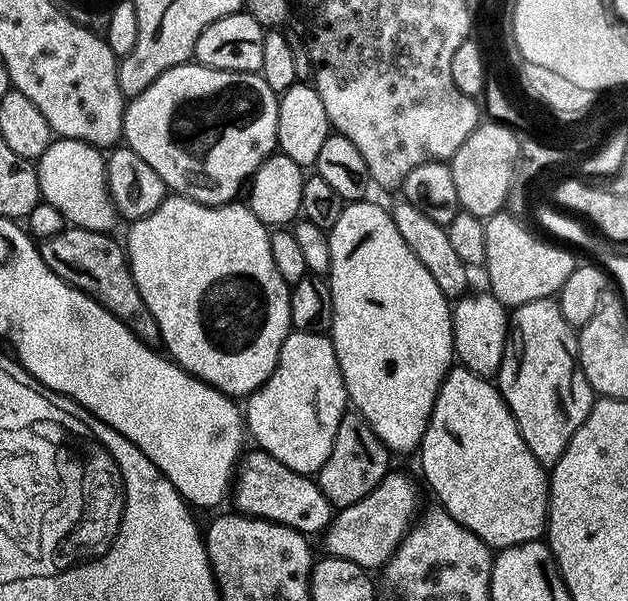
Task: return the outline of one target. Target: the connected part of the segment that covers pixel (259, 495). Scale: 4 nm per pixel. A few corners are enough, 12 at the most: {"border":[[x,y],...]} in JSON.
{"border":[[263,450],[240,460],[232,506],[324,532],[335,509],[318,482]]}

